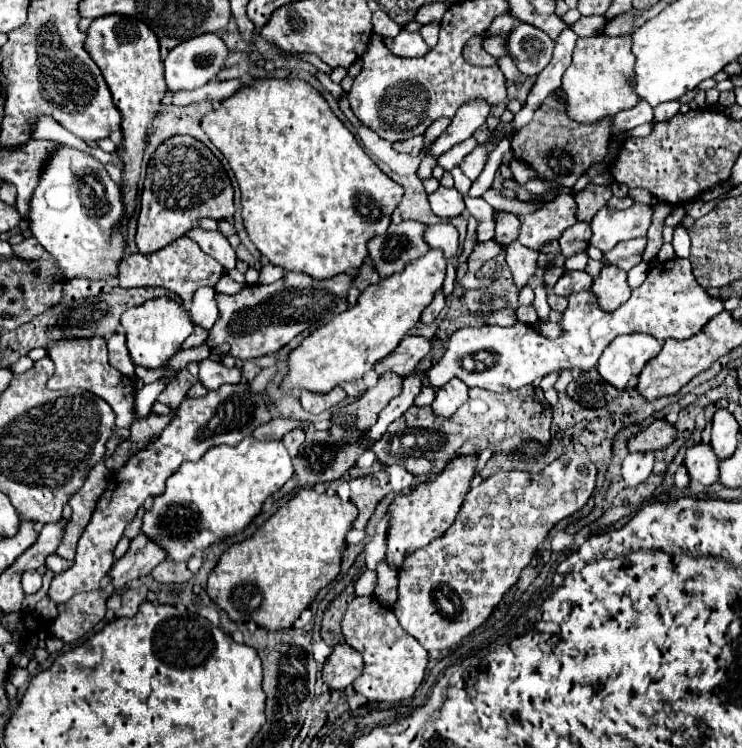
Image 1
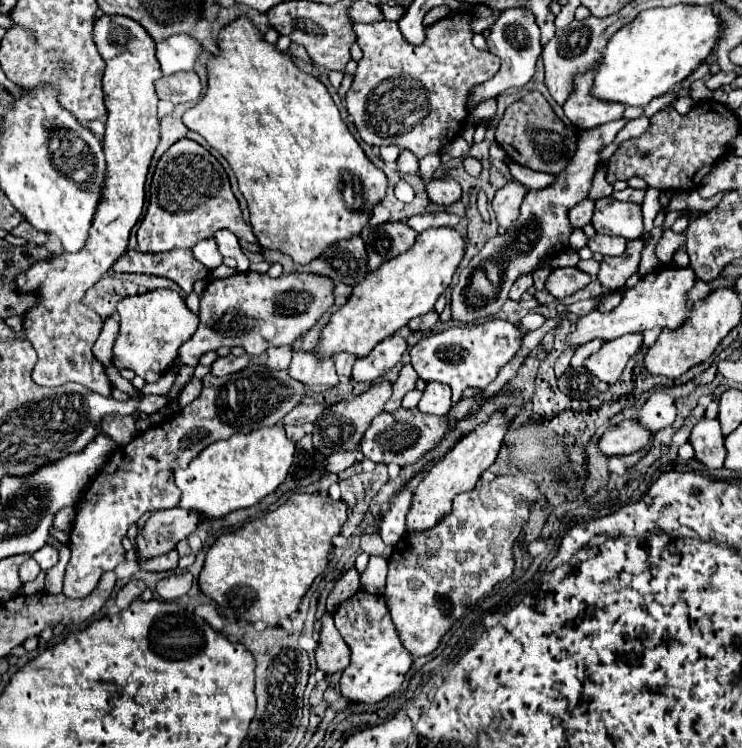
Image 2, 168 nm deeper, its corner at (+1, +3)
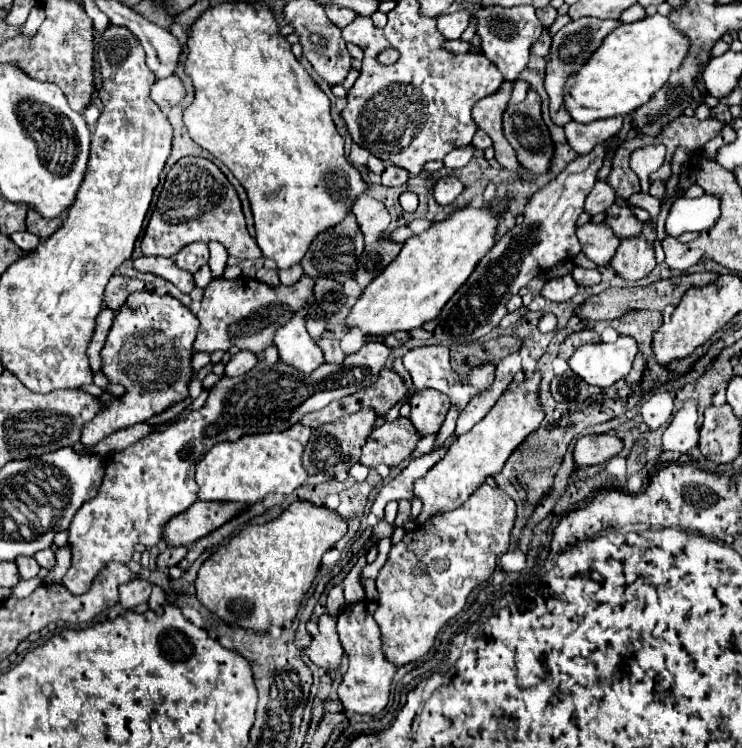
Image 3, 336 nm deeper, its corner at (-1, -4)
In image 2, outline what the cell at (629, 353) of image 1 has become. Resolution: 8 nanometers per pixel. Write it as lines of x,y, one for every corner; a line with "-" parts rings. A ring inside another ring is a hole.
628,333
614,341
608,341
600,347
600,351
592,353
584,367
596,375
600,381
612,385
620,379
628,359
642,347
642,333

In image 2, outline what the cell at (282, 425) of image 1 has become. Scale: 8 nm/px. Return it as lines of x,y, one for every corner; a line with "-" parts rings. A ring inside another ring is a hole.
300,403
296,405
286,417
284,417
284,425
304,425
304,423
314,423
316,417
326,409
328,405
318,405
318,403

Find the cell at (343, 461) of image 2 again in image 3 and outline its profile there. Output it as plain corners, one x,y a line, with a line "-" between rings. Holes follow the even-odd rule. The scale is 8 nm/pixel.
284,432
250,434
236,442
220,442
196,464
198,500
256,504
272,492
292,494
308,480
308,472
302,466
302,450
304,446

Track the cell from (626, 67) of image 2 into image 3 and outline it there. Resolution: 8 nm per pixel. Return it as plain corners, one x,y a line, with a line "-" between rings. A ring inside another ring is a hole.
652,14
640,22
622,24
616,32
604,38
604,44
594,52
592,60
572,74
564,94
564,104
572,120
586,124
602,118
624,116
644,106
662,86
668,84
670,74
676,72
690,52
688,36
676,28
666,16

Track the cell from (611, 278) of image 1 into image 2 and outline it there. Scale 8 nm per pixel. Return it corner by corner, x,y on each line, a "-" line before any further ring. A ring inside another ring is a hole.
638,237
626,243
626,253
622,257
604,257
600,263
600,273
598,273
600,283
610,291
624,287
628,277
638,271
642,247
644,247
644,239

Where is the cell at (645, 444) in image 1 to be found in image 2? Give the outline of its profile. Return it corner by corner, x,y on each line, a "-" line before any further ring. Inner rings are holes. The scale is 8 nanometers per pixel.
622,421
618,425
608,427
600,439
598,449
606,455
630,455
634,451
640,451
648,445
650,431
644,429
638,421

